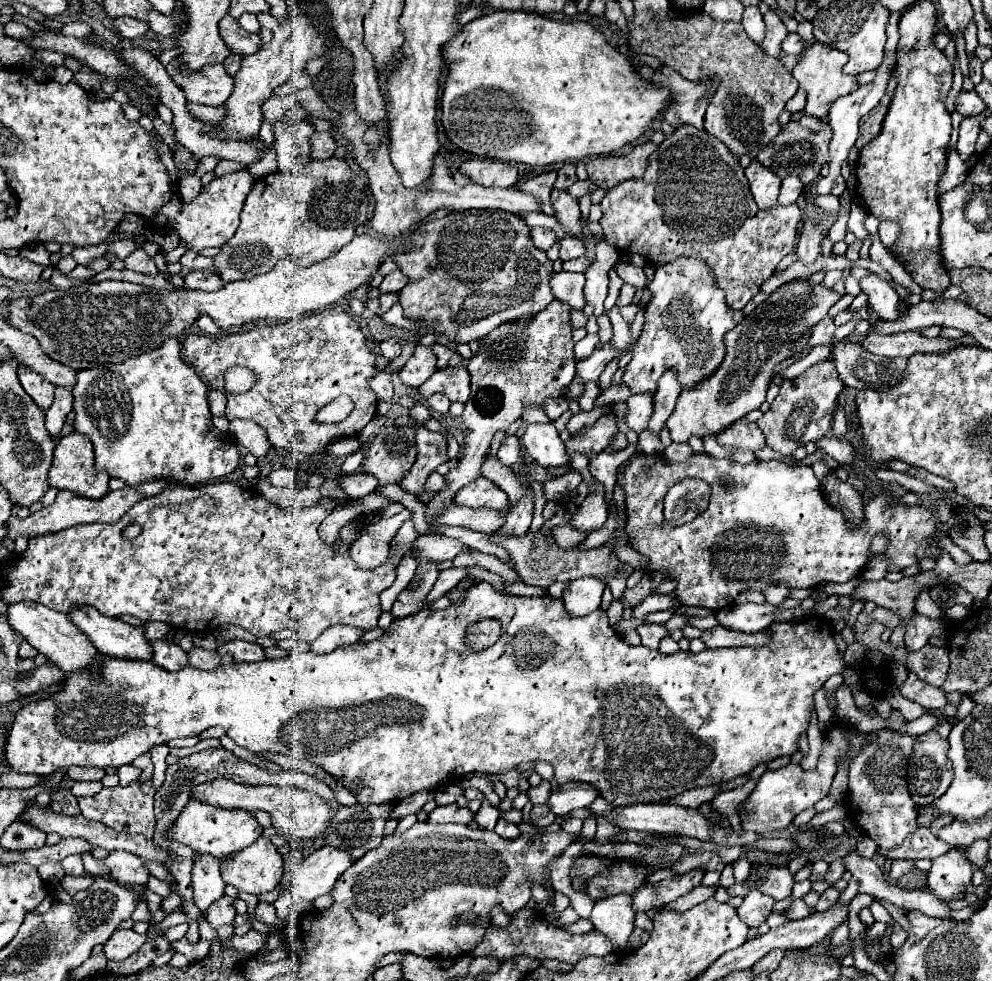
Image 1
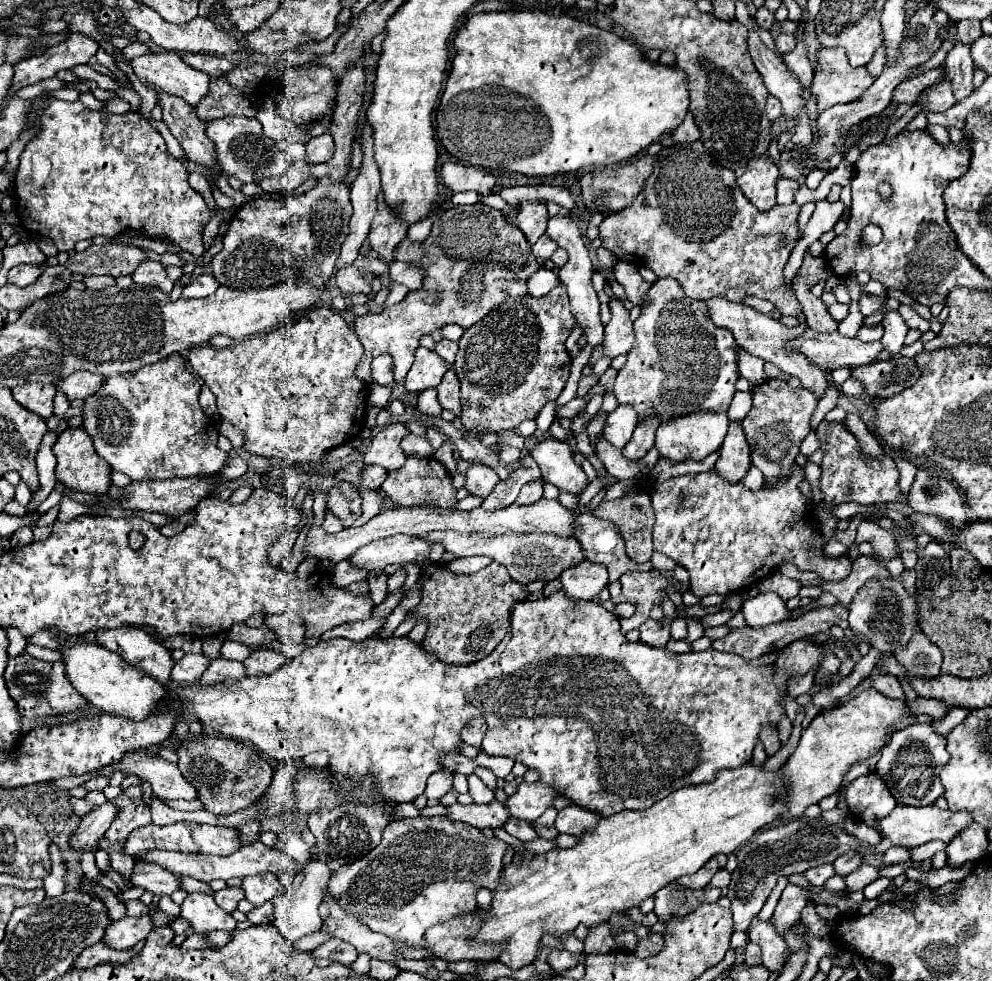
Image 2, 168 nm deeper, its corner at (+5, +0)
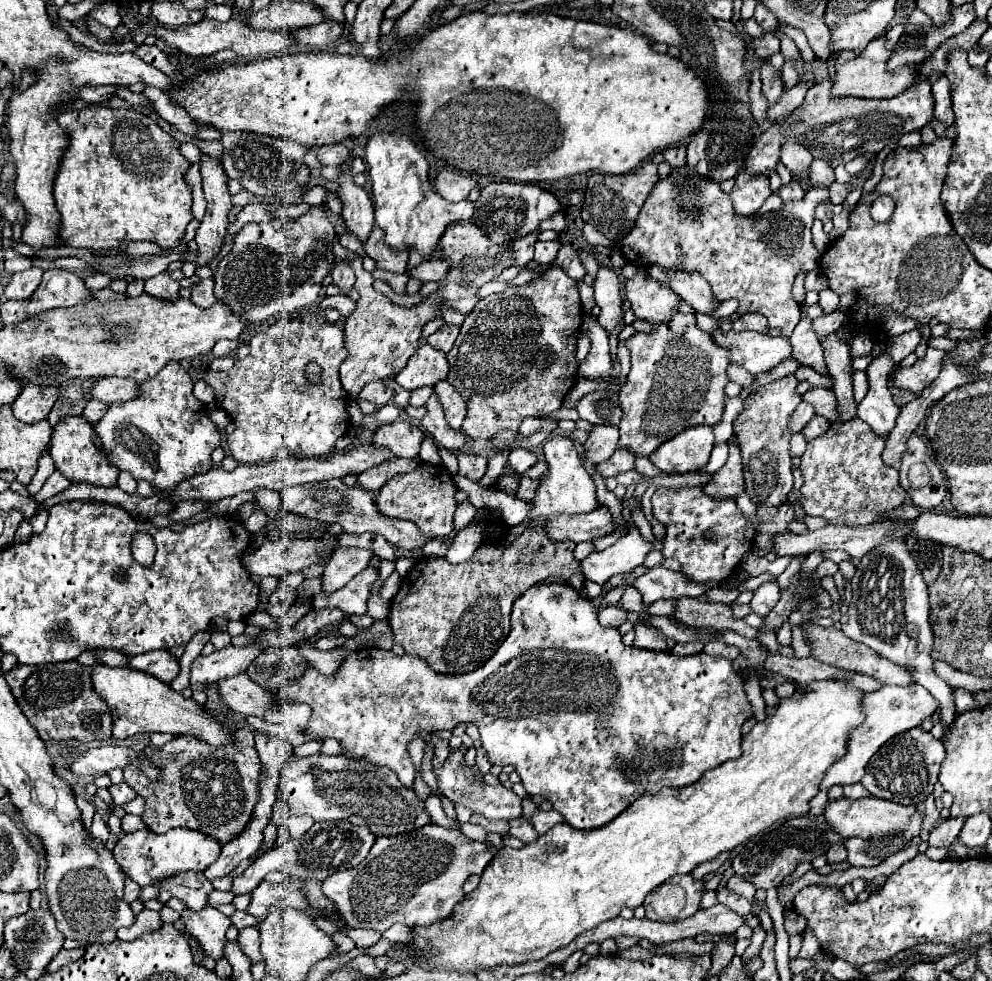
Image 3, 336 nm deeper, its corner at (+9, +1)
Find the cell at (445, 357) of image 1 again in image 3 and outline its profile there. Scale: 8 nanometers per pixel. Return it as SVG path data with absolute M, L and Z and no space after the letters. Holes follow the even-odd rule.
M442 324L434 334L428 336L428 344L432 348L438 348L442 352L448 352L452 346L454 346L454 340L460 332L460 326L454 326L454 324Z

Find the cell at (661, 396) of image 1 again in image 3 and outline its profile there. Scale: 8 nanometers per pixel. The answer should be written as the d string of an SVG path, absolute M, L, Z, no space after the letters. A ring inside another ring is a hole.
M616 450L606 462L600 462L596 466L596 472L600 472L602 478L610 478L610 476L618 476L622 472L628 472L634 468L634 454L626 452L626 450Z

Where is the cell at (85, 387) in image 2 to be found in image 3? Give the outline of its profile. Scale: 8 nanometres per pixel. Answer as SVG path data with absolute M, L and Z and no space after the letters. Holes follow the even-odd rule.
M100 378L94 388L92 388L92 396L102 400L102 402L126 402L126 400L134 400L140 394L140 386L130 380L130 378Z

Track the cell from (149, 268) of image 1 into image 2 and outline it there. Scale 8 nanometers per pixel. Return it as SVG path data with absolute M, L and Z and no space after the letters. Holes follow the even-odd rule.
M146 259L146 263L142 263L142 267L138 267L138 271L134 271L132 279L138 285L152 285L152 287L158 287L166 293L170 293L174 287L174 283L166 277L164 267L156 261L150 261L150 259Z

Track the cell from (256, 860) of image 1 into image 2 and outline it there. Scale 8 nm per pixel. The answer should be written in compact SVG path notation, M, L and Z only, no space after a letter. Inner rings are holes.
M262 873L262 875L242 879L242 889L244 889L246 899L256 907L270 901L270 899L274 899L282 891L286 891L286 887L282 887L278 883L276 875L270 875L270 873Z

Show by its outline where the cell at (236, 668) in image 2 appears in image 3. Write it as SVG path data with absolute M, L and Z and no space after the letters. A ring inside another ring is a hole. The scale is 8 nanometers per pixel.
M246 674L226 678L218 682L218 694L226 702L226 706L234 712L240 712L244 716L258 716L264 722L290 722L300 732L306 730L306 724L310 720L310 706L298 704L298 702L286 702L284 706L278 702L278 696L274 696L268 690L262 690L258 684L254 684Z

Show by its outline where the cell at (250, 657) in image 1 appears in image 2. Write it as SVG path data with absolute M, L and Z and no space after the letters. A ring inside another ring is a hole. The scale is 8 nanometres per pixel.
M254 649L244 659L244 667L246 667L246 673L250 675L268 675L276 671L280 665L284 665L286 661L288 659L274 649Z

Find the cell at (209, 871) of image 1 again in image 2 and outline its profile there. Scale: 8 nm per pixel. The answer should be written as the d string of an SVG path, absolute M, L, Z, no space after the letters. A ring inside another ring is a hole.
M188 893L180 915L194 927L196 933L214 929L232 931L236 927L236 919L220 909L210 893Z

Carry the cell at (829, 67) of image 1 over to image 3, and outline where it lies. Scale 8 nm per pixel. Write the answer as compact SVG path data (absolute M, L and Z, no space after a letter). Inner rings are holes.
M876 38L862 52L840 52L836 58L836 82L832 86L834 96L856 96L856 98L892 98L902 94L918 82L918 66L900 66L890 72L886 62L894 50L886 48L886 38Z

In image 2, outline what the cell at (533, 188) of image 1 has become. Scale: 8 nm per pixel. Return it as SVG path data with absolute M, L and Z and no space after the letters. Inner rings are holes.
M522 203L514 223L532 245L546 231L546 221L548 221L546 203Z

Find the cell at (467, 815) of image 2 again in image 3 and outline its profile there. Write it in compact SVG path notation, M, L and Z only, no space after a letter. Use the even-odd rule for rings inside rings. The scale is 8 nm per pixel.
M472 814L472 820L470 820L472 824L478 824L478 826L482 826L484 830L488 830L488 832L498 832L498 834L508 834L508 822L502 822L502 820L498 820L498 822L490 822L490 820L486 820L486 818L482 818L482 816L476 816L476 814Z

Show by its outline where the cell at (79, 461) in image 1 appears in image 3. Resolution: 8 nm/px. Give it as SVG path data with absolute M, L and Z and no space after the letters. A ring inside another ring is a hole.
M66 416L54 426L50 456L56 464L56 470L64 474L70 482L86 482L94 486L116 486L116 478L120 474L118 468L106 458L106 452L98 444L98 436L94 434L94 426L84 416Z

